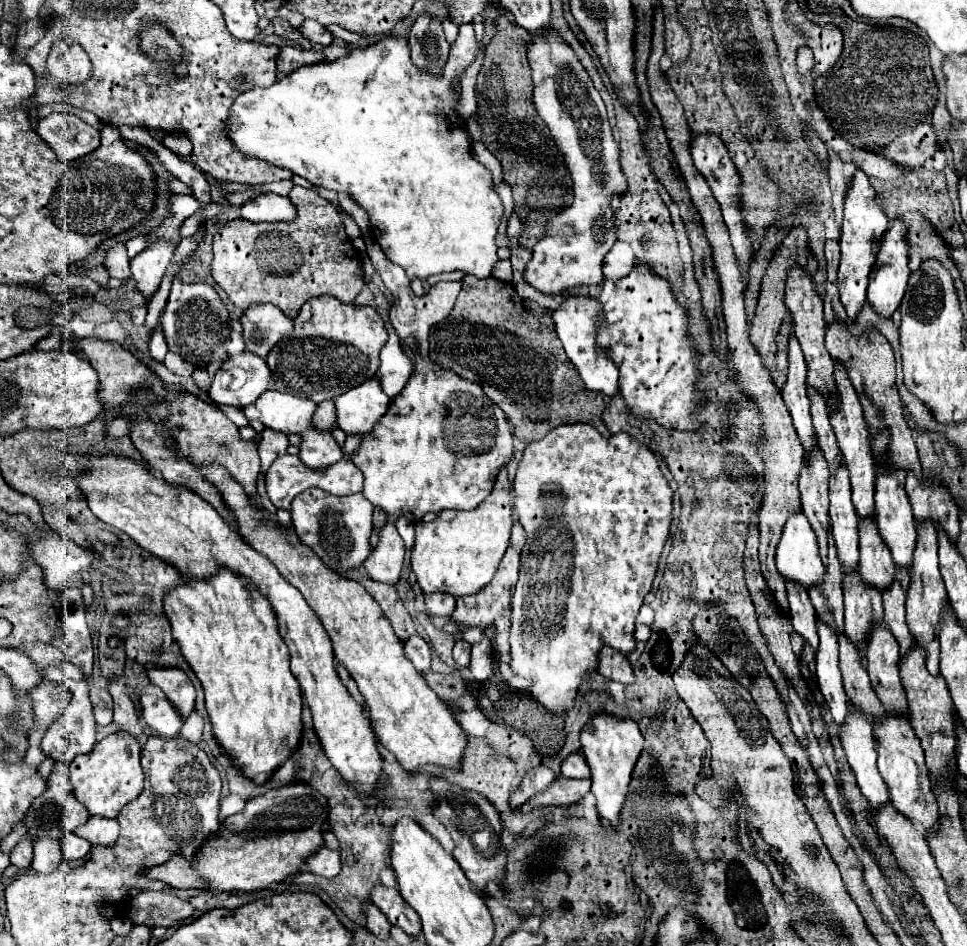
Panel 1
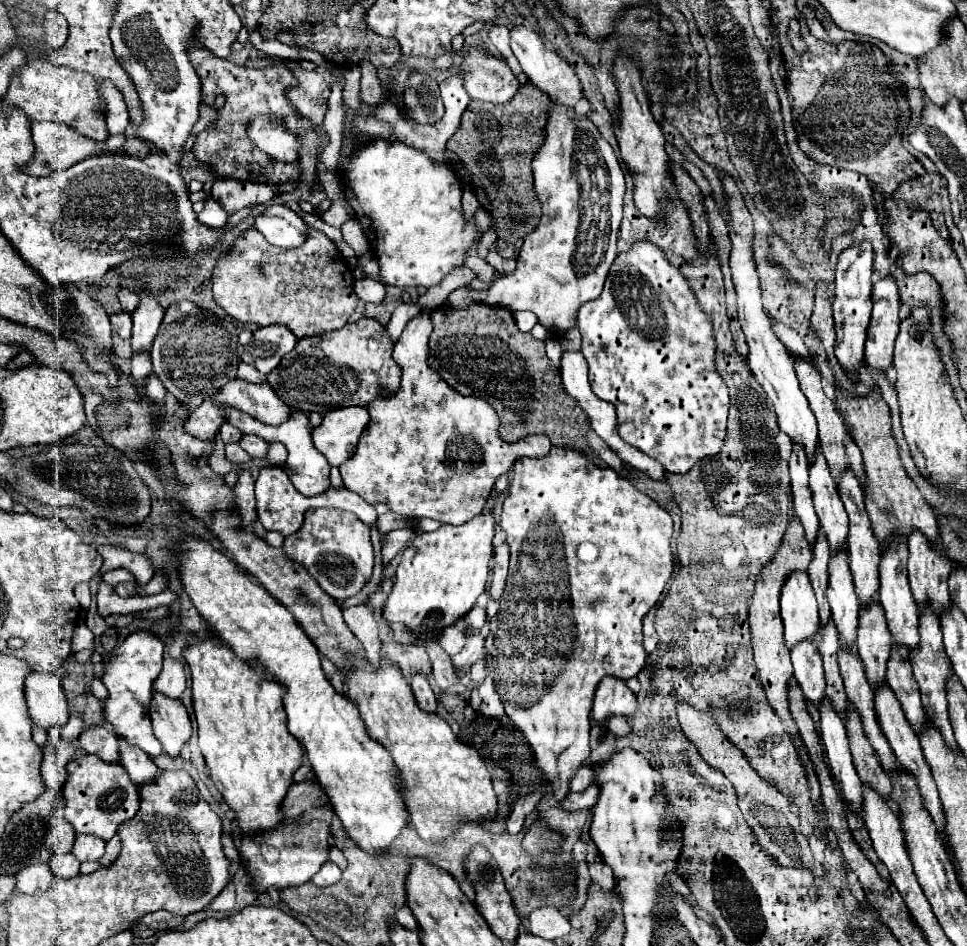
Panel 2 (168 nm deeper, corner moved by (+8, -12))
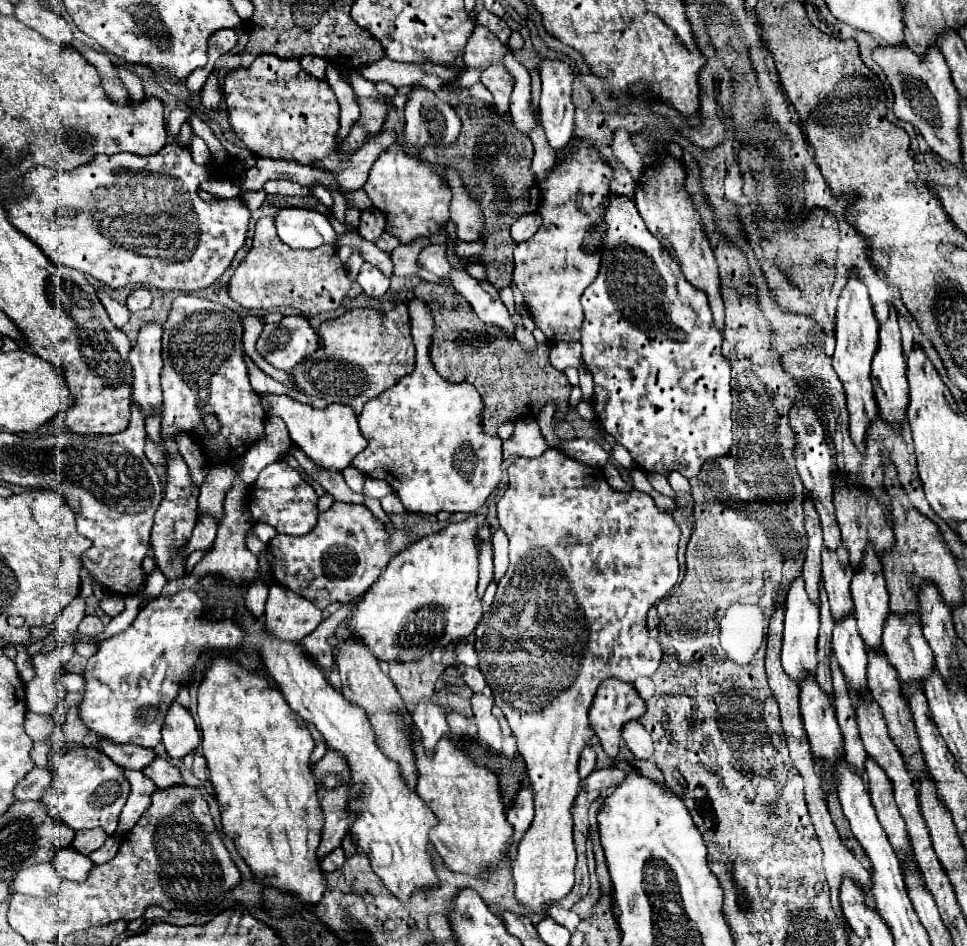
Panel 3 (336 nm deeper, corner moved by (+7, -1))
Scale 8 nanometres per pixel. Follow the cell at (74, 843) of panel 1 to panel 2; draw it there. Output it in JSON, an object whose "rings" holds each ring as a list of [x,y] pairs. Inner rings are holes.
{"rings":[[[53,854],[49,866],[57,878],[73,878],[79,874],[79,860],[73,854]]]}

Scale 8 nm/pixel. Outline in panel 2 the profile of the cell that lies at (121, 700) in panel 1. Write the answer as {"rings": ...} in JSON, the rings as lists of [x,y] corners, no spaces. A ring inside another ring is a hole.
{"rings":[[[119,738],[119,754],[123,768],[127,768],[135,784],[149,784],[153,776],[159,774],[159,768],[153,764],[153,760],[143,754],[143,750],[131,746],[129,742],[123,742],[123,738]]]}

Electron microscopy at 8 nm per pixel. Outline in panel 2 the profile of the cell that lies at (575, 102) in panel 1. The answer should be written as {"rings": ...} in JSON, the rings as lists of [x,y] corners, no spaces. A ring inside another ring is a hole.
{"rings":[[[549,100],[547,124],[543,128],[543,144],[533,156],[533,174],[543,216],[539,226],[525,236],[515,272],[495,280],[489,290],[475,292],[467,288],[457,288],[447,296],[445,306],[459,310],[467,308],[473,302],[483,302],[491,306],[503,306],[509,310],[529,310],[537,314],[539,322],[549,332],[559,330],[559,334],[563,334],[569,328],[577,326],[579,306],[601,294],[609,268],[617,256],[617,234],[619,234],[619,224],[623,220],[625,174],[619,166],[619,160],[611,144],[603,140],[591,118],[587,114],[577,114],[575,110],[567,110],[567,106],[555,106],[555,102],[551,100]]]}

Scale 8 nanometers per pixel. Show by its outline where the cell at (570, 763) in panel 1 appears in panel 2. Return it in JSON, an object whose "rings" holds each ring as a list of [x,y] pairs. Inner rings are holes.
{"rings":[[[583,764],[577,772],[575,772],[575,778],[571,778],[571,792],[583,792],[591,782],[593,782],[593,770]]]}

